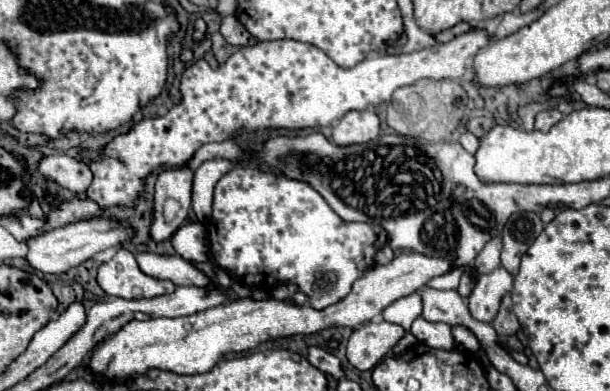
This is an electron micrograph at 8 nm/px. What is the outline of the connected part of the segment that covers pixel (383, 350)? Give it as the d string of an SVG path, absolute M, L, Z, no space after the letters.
M380 321L380 323L366 323L350 335L348 341L348 361L360 371L374 369L384 355L398 343L404 335L400 325Z

